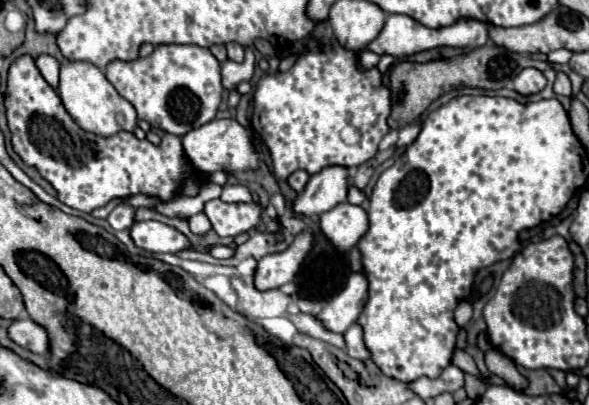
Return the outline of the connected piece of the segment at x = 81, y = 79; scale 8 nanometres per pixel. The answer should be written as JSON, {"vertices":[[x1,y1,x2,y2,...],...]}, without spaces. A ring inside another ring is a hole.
{"vertices":[[64,61,60,69,58,93,68,113,84,131,90,131,100,137,110,137,118,131,134,131,136,127,136,121,138,121,136,109,124,97,118,95,118,91,112,87,106,75,92,63]]}

